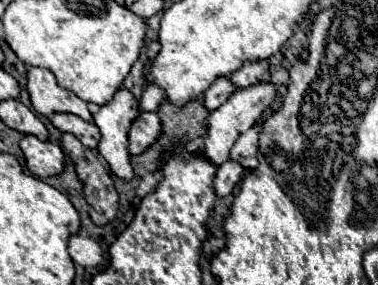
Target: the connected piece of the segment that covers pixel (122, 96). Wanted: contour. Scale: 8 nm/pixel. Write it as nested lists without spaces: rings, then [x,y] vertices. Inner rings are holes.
[[[120,88],[114,98],[94,114],[94,124],[102,134],[96,150],[104,158],[106,170],[124,182],[134,178],[128,152],[128,126],[132,126],[136,114],[138,100],[126,88]]]

